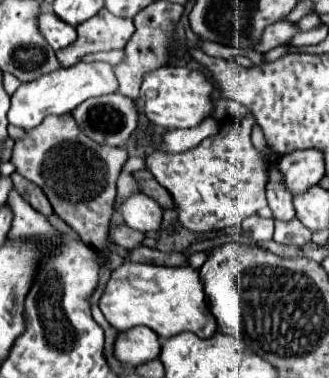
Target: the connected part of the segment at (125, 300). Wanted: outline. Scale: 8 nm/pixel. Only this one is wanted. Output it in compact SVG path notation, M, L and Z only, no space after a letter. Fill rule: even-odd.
M123 261L119 265L101 295L99 307L105 319L117 329L127 331L137 325L145 325L153 329L161 339L169 339L177 333L191 331L203 339L217 331L217 321L213 319L203 283L199 273L185 265L185 267L163 267L163 265L147 265L147 263L133 263Z

